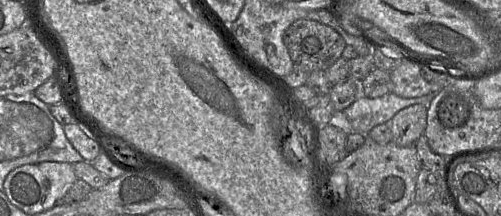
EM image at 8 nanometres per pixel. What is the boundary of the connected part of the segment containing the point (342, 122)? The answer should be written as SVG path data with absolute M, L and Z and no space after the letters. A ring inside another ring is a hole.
M388 93L376 98L359 97L343 111L335 111L331 125L342 129L347 135L353 132L366 134L378 124L389 122L401 109L414 104L427 106L431 95L405 98Z

